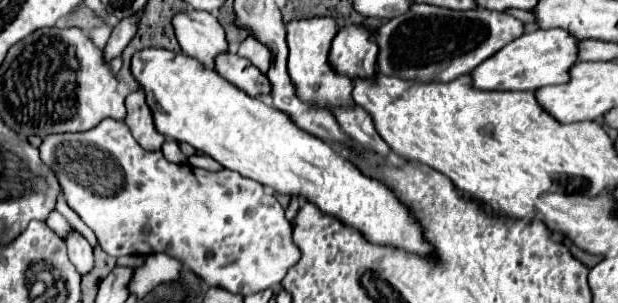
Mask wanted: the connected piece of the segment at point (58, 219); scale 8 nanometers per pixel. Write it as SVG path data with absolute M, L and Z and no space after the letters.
M52 212L46 224L48 224L48 228L52 228L52 232L56 232L56 236L60 236L62 240L64 240L70 232L74 232L74 226L72 226L60 212Z

